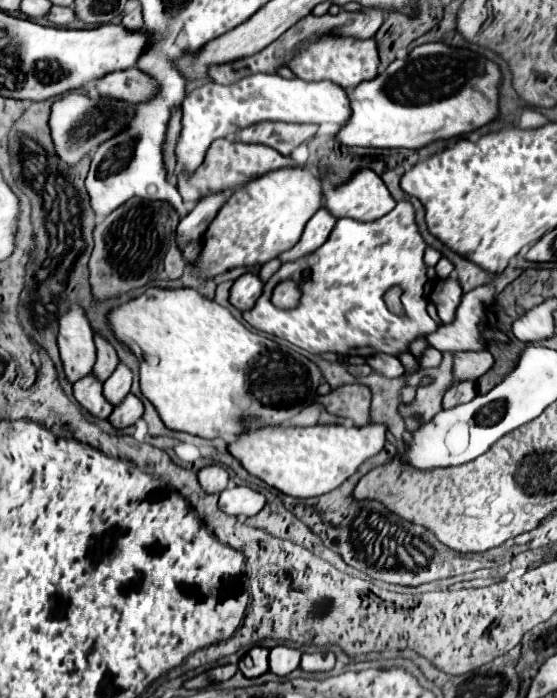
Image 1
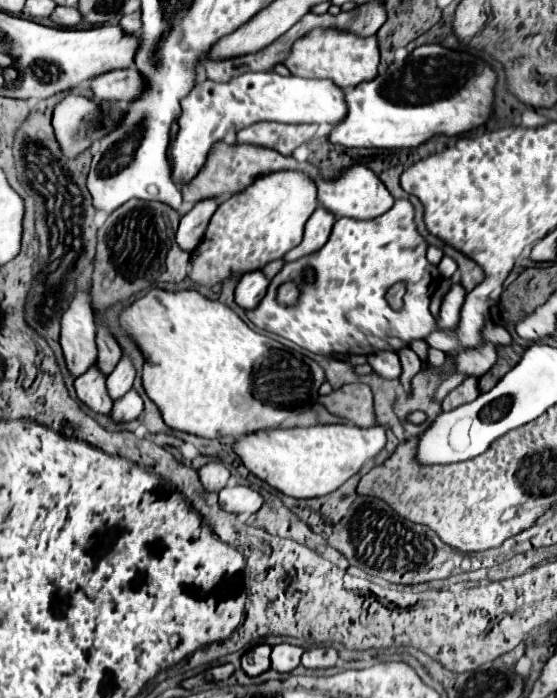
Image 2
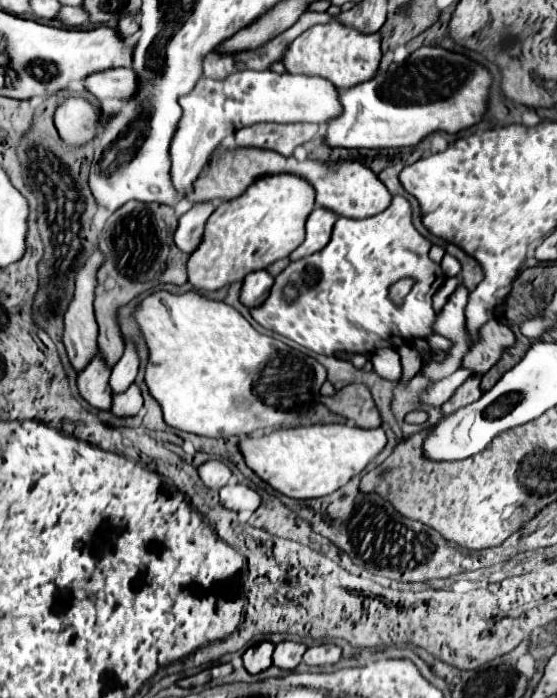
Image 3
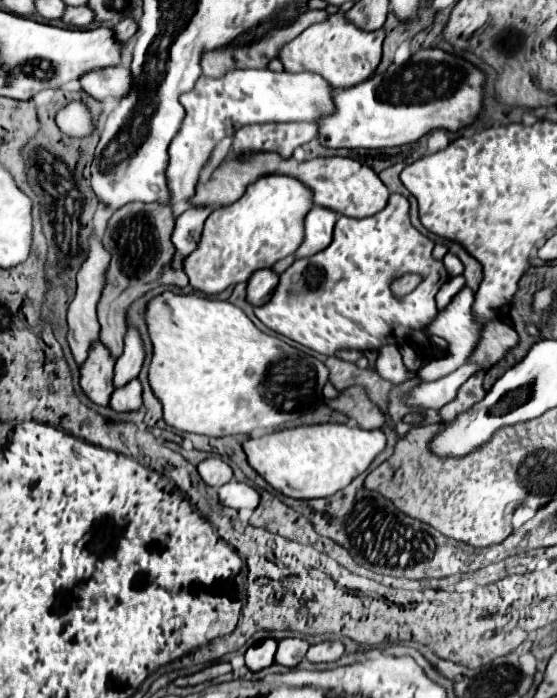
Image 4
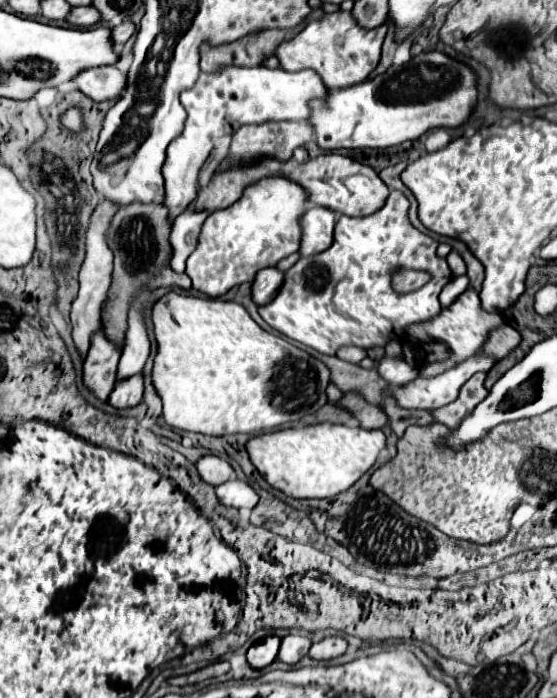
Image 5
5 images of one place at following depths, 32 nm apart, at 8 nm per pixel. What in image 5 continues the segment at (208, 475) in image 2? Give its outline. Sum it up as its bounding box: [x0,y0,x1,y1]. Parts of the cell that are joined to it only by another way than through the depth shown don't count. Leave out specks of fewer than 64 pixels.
[196,456,234,486]

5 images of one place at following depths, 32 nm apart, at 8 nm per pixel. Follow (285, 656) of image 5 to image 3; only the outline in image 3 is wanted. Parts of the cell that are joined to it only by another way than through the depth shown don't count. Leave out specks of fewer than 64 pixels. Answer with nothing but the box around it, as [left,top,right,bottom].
[272,642,306,670]

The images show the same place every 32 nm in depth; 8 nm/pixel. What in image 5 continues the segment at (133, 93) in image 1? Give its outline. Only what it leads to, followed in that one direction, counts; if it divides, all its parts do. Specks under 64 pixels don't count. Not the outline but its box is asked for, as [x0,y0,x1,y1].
[76,66,128,102]

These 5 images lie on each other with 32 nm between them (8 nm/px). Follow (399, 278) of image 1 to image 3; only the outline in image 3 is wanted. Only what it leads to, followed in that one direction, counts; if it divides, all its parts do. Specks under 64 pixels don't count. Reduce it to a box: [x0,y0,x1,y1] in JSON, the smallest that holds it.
[250,196,446,356]

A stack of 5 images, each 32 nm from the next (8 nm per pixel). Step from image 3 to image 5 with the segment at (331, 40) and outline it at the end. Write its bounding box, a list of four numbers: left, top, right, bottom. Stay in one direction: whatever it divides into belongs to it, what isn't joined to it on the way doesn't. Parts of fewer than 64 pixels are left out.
[276,10,388,90]

